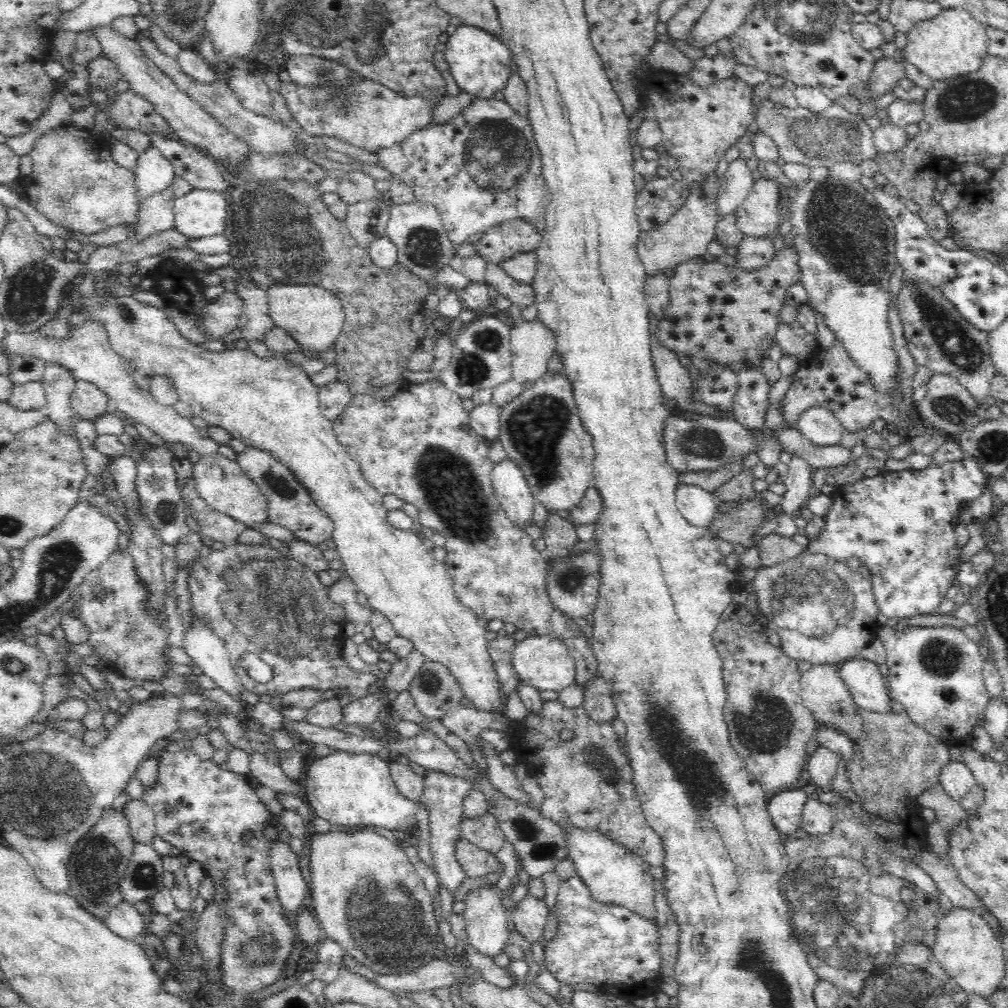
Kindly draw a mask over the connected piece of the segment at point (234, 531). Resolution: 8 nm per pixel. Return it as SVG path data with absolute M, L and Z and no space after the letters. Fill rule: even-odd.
M191 477L187 480L187 484L181 487L181 497L186 506L192 510L191 515L200 524L200 531L213 540L227 544L236 543L236 539L247 529L246 524L210 507L198 496L196 489L192 486L193 482L194 479Z

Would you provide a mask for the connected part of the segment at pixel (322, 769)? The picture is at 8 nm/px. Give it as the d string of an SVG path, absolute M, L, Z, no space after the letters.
M332 751L328 756L316 759L303 777L304 800L312 810L313 816L323 818L333 825L342 828L344 826L363 826L404 831L406 828L415 827L416 814L419 804L408 800L397 789L396 783L390 772L389 762L381 758L381 754L372 754L369 751Z

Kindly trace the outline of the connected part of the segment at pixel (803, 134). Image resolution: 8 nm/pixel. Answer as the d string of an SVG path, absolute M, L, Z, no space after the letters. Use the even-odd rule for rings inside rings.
M767 98L757 108L755 122L758 129L774 140L785 162L806 164L811 169L816 166L830 169L844 161L859 165L862 160L870 160L880 153L873 141L873 130L881 125L877 117L851 114L837 103L822 112L814 112L800 105L794 109L776 109Z

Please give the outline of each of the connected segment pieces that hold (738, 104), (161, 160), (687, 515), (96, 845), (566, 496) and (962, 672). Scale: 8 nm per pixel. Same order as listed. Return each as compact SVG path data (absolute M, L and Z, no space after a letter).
M652 69L639 78L640 106L644 108L644 116L648 121L656 121L662 131L661 144L666 152L677 160L677 168L683 180L689 184L702 182L718 162L722 160L726 150L738 142L740 136L746 134L748 126L753 121L753 86L733 75L725 82L710 83L698 86L688 74L678 74L672 70Z
M152 144L138 156L134 171L139 202L144 202L144 198L169 188L176 176L173 164Z
M678 484L675 493L677 509L684 519L692 526L708 528L718 506L713 493L695 484Z
M108 806L104 808L98 822L78 840L70 855L67 865L70 871L70 890L67 894L102 922L123 902L119 883L124 877L135 844L126 815Z
M546 372L544 376L535 379L522 394L501 409L500 423L498 440L508 453L508 459L522 470L535 502L545 506L549 512L574 508L593 484L595 449L593 439L580 421L571 383L566 380L566 375Z
M879 626L878 637L882 640L887 656L886 665L890 671L886 685L890 698L899 702L907 715L932 736L943 741L945 745L964 744L978 720L985 718L986 707L990 695L985 685L984 669L985 658L978 648L962 629L950 626L924 627L924 626L898 626L895 629L888 626Z

